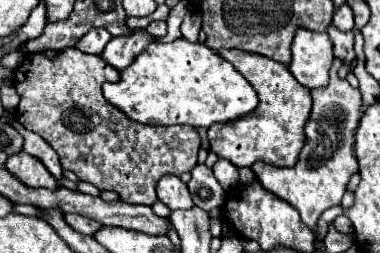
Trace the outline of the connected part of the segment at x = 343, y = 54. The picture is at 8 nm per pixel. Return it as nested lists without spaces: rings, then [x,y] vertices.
[[[329,26],[327,34],[329,34],[329,38],[331,38],[333,46],[335,46],[335,56],[341,58],[345,64],[351,64],[355,60],[355,50],[353,50],[355,38],[353,38],[353,32],[341,32],[335,26]]]

